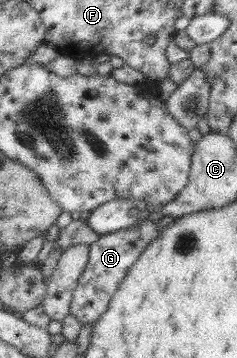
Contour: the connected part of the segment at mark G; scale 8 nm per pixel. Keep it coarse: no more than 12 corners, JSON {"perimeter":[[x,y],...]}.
{"perimeter":[[156,221],[102,235],[71,314],[96,326],[131,267],[161,237]]}

